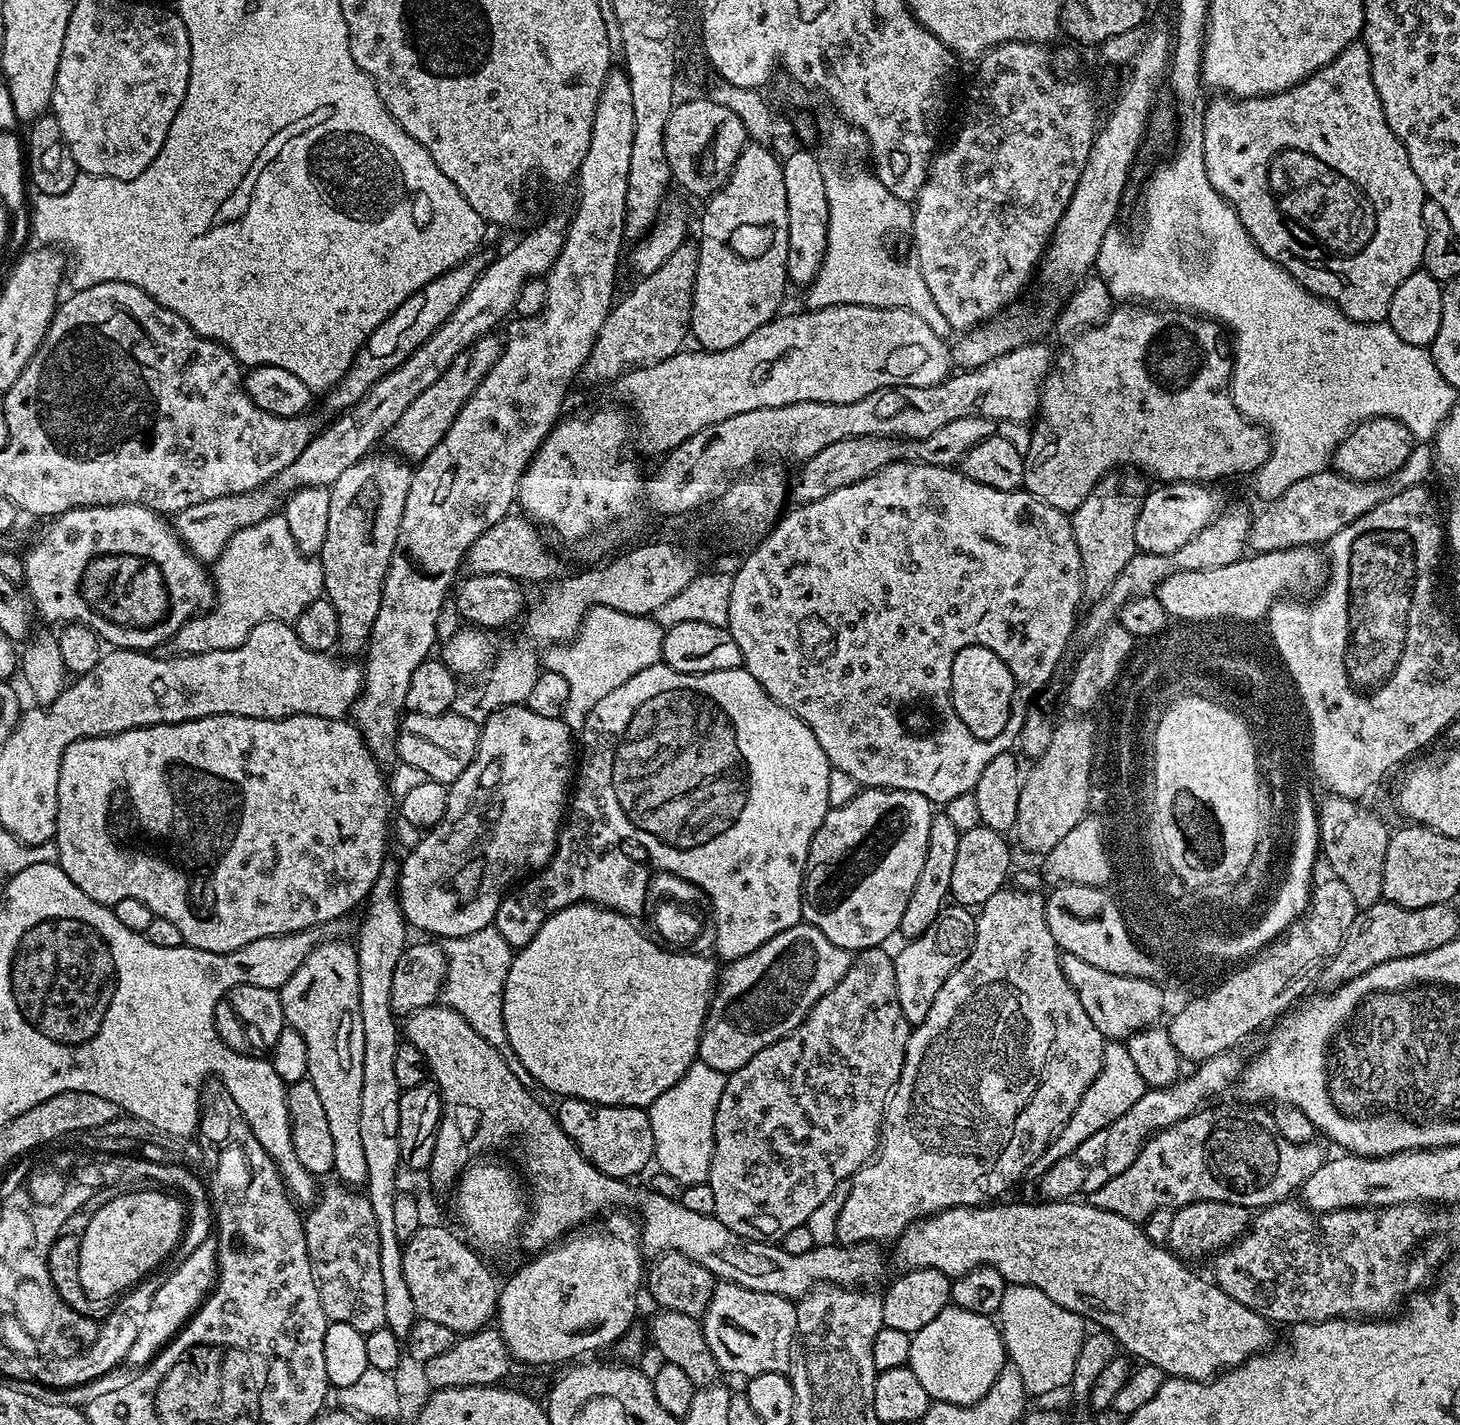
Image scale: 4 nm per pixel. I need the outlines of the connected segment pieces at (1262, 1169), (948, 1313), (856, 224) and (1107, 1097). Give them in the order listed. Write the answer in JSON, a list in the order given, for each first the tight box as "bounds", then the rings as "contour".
[{"bounds":[1090,1103,1326,1222],"contour":[[[1235,1103],[1224,1104],[1221,1108],[1205,1106],[1182,1122],[1148,1137],[1138,1158],[1134,1158],[1134,1162],[1126,1170],[1122,1170],[1118,1178],[1110,1178],[1110,1182],[1106,1182],[1102,1190],[1090,1197],[1090,1203],[1095,1208],[1113,1212],[1127,1220],[1145,1222],[1159,1208],[1175,1210],[1196,1200],[1230,1202],[1249,1210],[1259,1210],[1289,1199],[1293,1195],[1292,1191],[1295,1188],[1296,1191],[1303,1189],[1306,1178],[1310,1178],[1310,1174],[1314,1174],[1314,1170],[1324,1164],[1326,1153],[1316,1142],[1286,1142],[1286,1138],[1278,1134],[1278,1126],[1274,1126],[1274,1118],[1267,1107]]]},{"bounds":[907,1306,1006,1406],"contour":[[[949,1306],[940,1311],[938,1318],[926,1322],[922,1330],[911,1333],[911,1337],[907,1367],[922,1382],[932,1402],[941,1400],[958,1406],[978,1402],[1006,1367],[1004,1337],[1000,1335],[999,1323],[991,1316]]]},{"bounds":[807,164,950,337],"contour":[[[824,164],[826,178],[826,202],[830,206],[828,219],[828,238],[824,264],[816,275],[816,281],[807,285],[809,309],[829,308],[835,304],[853,304],[854,306],[870,306],[871,308],[901,308],[910,310],[934,330],[934,334],[947,337],[950,329],[942,310],[930,296],[930,289],[922,279],[920,269],[915,263],[899,260],[892,253],[888,243],[895,232],[907,233],[912,227],[913,205],[907,200],[898,198],[876,177],[875,171],[863,168],[860,164]]]},{"bounds":[1025,1041,1147,1180],"contour":[[[1109,1041],[1104,1048],[1103,1066],[1100,1068],[1099,1074],[1096,1075],[1094,1082],[1079,1100],[1074,1114],[1070,1116],[1053,1137],[1051,1143],[1048,1144],[1046,1151],[1040,1154],[1027,1168],[1025,1177],[1038,1180],[1050,1166],[1058,1162],[1059,1158],[1064,1158],[1066,1154],[1070,1154],[1071,1150],[1076,1149],[1086,1138],[1090,1138],[1091,1134],[1096,1134],[1098,1130],[1104,1129],[1120,1118],[1127,1110],[1130,1110],[1147,1089],[1147,1084],[1138,1073],[1138,1068],[1129,1054],[1127,1045],[1121,1041]]]}]

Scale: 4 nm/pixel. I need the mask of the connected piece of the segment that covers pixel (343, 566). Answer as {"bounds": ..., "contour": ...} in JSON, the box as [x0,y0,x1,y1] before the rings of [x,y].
{"bounds":[318,454,413,658],"contour":[[[369,454],[350,466],[330,486],[330,519],[318,554],[324,575],[323,595],[338,610],[339,647],[348,658],[359,657],[367,649],[412,481],[413,469],[403,459],[376,455]]]}

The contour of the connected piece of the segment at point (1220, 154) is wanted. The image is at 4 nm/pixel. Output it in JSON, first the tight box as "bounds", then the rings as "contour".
{"bounds":[1204,42,1426,324],"contour":[[[1357,42],[1346,46],[1346,50],[1342,50],[1336,60],[1330,61],[1325,68],[1320,68],[1313,76],[1307,76],[1303,82],[1287,88],[1284,92],[1276,92],[1273,96],[1243,98],[1220,94],[1215,98],[1217,100],[1209,99],[1204,109],[1206,178],[1210,178],[1210,186],[1238,214],[1242,226],[1246,226],[1258,250],[1262,250],[1266,258],[1286,269],[1303,288],[1340,308],[1348,319],[1357,320],[1359,324],[1379,324],[1387,321],[1390,298],[1394,298],[1394,290],[1398,290],[1398,286],[1402,286],[1402,282],[1406,282],[1406,278],[1410,278],[1410,274],[1414,274],[1424,262],[1426,230],[1422,226],[1422,206],[1426,197],[1422,182],[1418,182],[1418,174],[1410,170],[1410,158],[1402,142],[1398,142],[1382,114],[1382,102],[1372,81],[1370,54],[1364,43]]]}

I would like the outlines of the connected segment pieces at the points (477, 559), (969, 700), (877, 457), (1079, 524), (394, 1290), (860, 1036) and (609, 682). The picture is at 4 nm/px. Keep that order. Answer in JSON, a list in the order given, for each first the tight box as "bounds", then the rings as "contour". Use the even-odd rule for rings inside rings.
[{"bounds":[464,514,561,582],"contour":[[[509,514],[502,518],[464,555],[467,571],[474,576],[511,576],[517,582],[524,580],[546,580],[552,582],[561,575],[560,560],[548,549],[540,537],[541,529],[533,521],[520,514]]]},{"bounds":[948,646,1015,740],"contour":[[[966,646],[958,650],[951,663],[951,686],[948,698],[960,720],[961,727],[970,730],[976,740],[993,740],[1005,731],[1015,703],[1015,680],[1009,667],[989,647]]]},{"bounds":[790,436,917,505],"contour":[[[863,436],[862,438],[846,438],[842,442],[834,442],[826,446],[814,458],[803,461],[800,481],[790,488],[791,499],[796,499],[797,505],[809,504],[818,498],[826,498],[826,494],[834,494],[834,490],[842,490],[842,486],[850,486],[859,480],[865,480],[887,464],[912,462],[917,459],[915,441],[897,438],[895,436]]]},{"bounds":[1071,470,1150,599],"contour":[[[1117,470],[1102,477],[1092,493],[1071,513],[1072,533],[1078,548],[1080,569],[1083,574],[1084,593],[1091,599],[1100,599],[1113,585],[1138,549],[1134,542],[1134,522],[1138,522],[1138,510],[1150,488],[1143,475],[1132,470]]]},{"bounds":[354,859,418,1338],"contour":[[[385,859],[363,912],[360,934],[354,938],[362,1014],[362,1111],[358,1117],[358,1130],[362,1130],[362,1154],[366,1154],[366,1197],[377,1219],[378,1243],[381,1247],[378,1255],[385,1291],[385,1325],[396,1336],[404,1338],[416,1325],[418,1317],[414,1310],[414,1298],[410,1298],[410,1290],[406,1287],[406,1274],[402,1274],[402,1241],[394,1231],[394,1202],[398,1192],[396,1171],[402,1168],[398,1146],[398,1102],[402,1089],[394,1074],[394,1054],[398,1054],[402,1036],[392,1010],[390,982],[394,976],[394,966],[398,958],[402,958],[410,940],[404,911],[400,909],[397,861]]]},{"bounds":[707,947,910,1242],"contour":[[[883,947],[857,951],[842,982],[838,982],[834,990],[827,992],[812,1007],[807,1018],[789,1036],[766,1046],[766,1050],[758,1050],[758,1054],[754,1054],[754,1058],[750,1058],[746,1066],[728,1076],[726,1090],[722,1090],[718,1110],[714,1114],[714,1154],[707,1183],[710,1190],[714,1190],[716,1219],[722,1222],[722,1226],[734,1230],[734,1234],[745,1236],[747,1240],[772,1242],[794,1230],[794,1226],[807,1224],[810,1217],[827,1205],[824,1203],[835,1194],[840,1183],[843,1185],[851,1181],[852,1175],[877,1155],[880,1147],[880,1126],[884,1122],[884,1107],[888,1105],[888,1097],[900,1077],[910,1031],[906,1014],[902,1014],[902,1005],[898,1003],[898,982],[894,982],[894,959],[884,951]]]},{"bounds":[541,604,665,734],"contour":[[[598,604],[589,608],[570,640],[545,649],[547,651],[541,655],[543,667],[562,675],[569,683],[569,701],[561,719],[573,733],[578,734],[584,728],[590,710],[611,690],[622,686],[638,671],[661,663],[665,631],[653,617],[622,614],[612,607]]]}]

